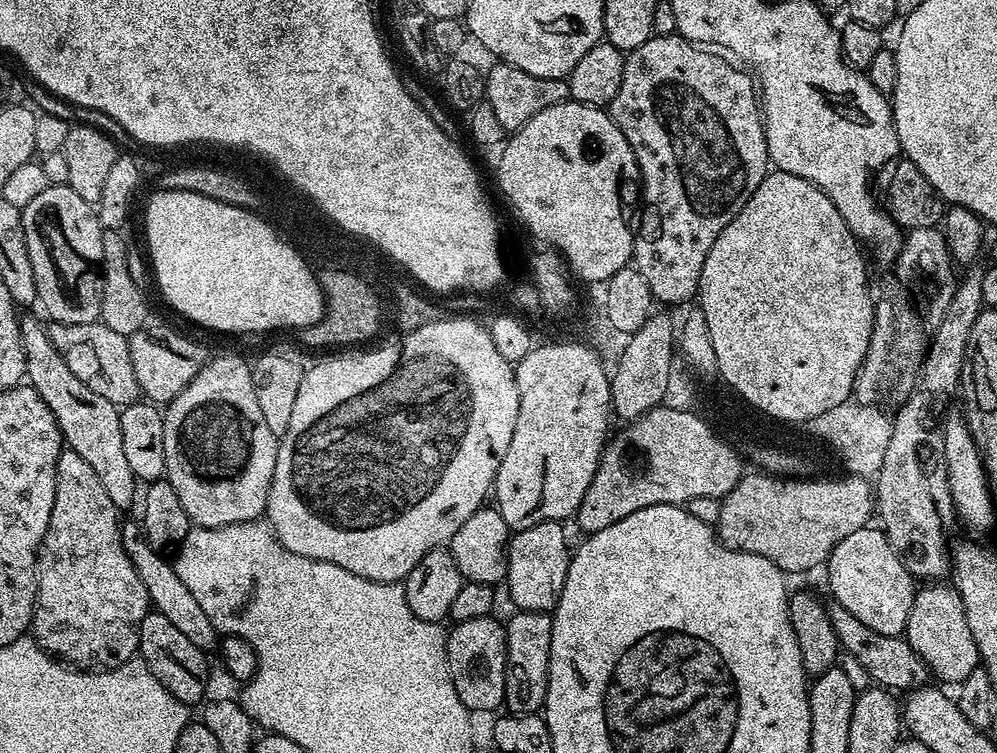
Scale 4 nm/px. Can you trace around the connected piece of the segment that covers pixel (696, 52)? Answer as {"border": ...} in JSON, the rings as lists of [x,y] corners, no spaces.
{"border":[[[679,34],[671,36],[652,36],[642,46],[638,46],[624,58],[622,70],[622,86],[618,86],[618,94],[614,94],[610,105],[612,121],[626,134],[626,142],[634,150],[634,158],[640,167],[640,182],[642,185],[642,208],[644,213],[639,213],[638,227],[634,232],[632,241],[632,264],[639,274],[646,278],[646,283],[652,291],[653,301],[664,304],[684,304],[688,299],[695,297],[700,290],[700,275],[702,266],[706,262],[706,254],[710,254],[710,246],[714,246],[714,238],[722,234],[722,230],[746,206],[750,194],[758,190],[758,186],[764,181],[764,177],[770,171],[768,147],[766,146],[766,134],[764,133],[764,121],[762,119],[762,105],[758,99],[758,85],[751,75],[743,67],[735,63],[727,64],[723,55],[709,50],[707,47],[685,40]]]}

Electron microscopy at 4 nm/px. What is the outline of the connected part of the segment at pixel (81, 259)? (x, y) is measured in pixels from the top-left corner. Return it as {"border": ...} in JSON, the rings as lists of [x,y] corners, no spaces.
{"border":[[[53,184],[34,202],[22,210],[22,226],[26,234],[26,250],[30,254],[30,266],[34,266],[36,299],[39,307],[48,311],[48,320],[58,324],[94,324],[99,321],[104,289],[104,255],[102,238],[105,229],[100,227],[100,218],[93,205],[86,203],[67,184]]]}

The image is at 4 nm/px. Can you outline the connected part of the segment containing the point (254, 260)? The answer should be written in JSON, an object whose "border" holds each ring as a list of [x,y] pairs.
{"border":[[[156,190],[148,200],[148,209],[144,212],[144,232],[148,235],[148,252],[152,255],[152,268],[156,271],[156,284],[160,287],[162,295],[168,299],[172,308],[177,308],[188,320],[196,324],[205,324],[208,328],[217,328],[220,332],[268,332],[271,328],[294,328],[301,330],[317,324],[325,314],[323,290],[316,280],[316,276],[309,267],[309,262],[281,233],[276,233],[270,225],[255,211],[239,208],[233,204],[215,200],[213,197],[204,196],[202,193],[189,191]]]}

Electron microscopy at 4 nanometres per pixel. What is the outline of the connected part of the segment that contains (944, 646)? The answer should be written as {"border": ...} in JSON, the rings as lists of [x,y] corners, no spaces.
{"border":[[[928,582],[917,591],[910,606],[906,629],[908,645],[924,660],[929,673],[945,685],[959,686],[969,674],[981,667],[980,651],[966,622],[964,603],[955,587],[948,582]]]}

